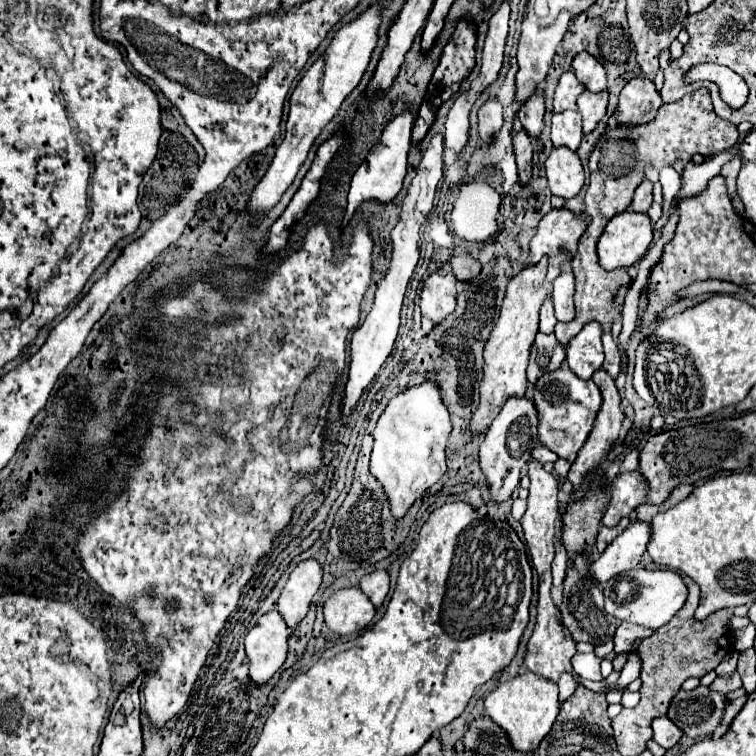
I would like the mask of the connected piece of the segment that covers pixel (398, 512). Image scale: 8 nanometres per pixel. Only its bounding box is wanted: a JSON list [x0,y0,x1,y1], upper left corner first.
[371,381,449,519]

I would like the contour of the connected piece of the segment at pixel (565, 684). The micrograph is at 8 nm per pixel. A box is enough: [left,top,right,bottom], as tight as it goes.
[557,673,579,703]

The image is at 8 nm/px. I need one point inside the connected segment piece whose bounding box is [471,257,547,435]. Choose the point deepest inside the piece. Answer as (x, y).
(506, 353)

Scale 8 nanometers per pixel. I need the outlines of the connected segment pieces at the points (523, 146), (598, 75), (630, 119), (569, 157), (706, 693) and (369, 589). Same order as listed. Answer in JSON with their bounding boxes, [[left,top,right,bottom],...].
[[511,129,533,185],[571,51,607,93],[615,77,661,127],[545,147,585,199],[667,685,725,737],[359,571,389,607]]

